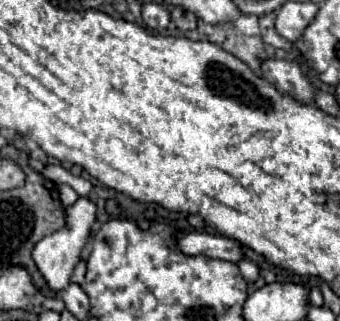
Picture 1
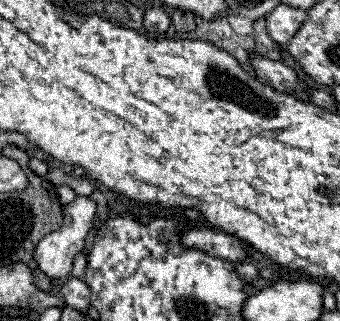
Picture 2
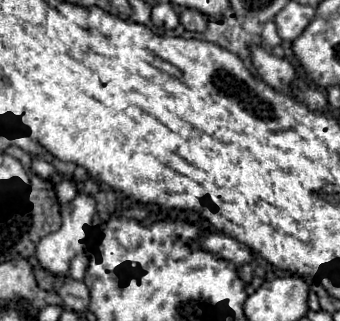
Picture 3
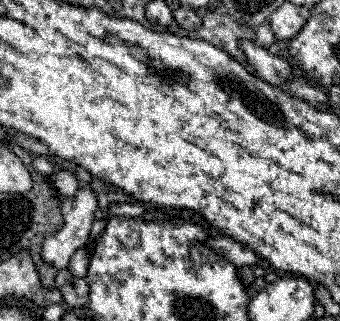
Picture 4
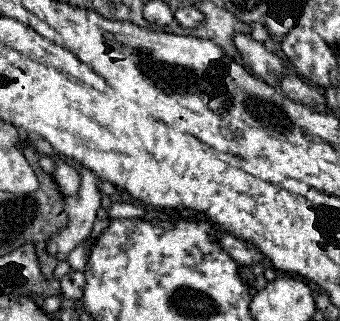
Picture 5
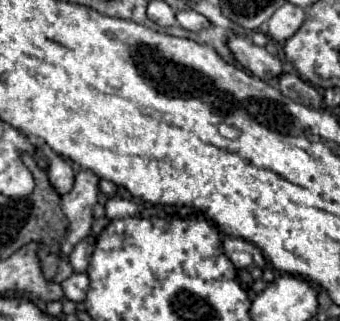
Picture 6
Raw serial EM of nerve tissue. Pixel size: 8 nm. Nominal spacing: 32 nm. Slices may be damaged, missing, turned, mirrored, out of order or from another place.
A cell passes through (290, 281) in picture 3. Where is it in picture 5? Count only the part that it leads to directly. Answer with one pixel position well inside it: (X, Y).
(287, 303)

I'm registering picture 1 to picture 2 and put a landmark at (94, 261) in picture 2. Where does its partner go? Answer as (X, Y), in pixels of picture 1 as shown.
(94, 265)

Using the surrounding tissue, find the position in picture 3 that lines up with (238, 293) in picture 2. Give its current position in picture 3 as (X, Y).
(239, 292)

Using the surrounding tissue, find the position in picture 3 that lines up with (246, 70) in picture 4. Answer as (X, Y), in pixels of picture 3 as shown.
(247, 71)

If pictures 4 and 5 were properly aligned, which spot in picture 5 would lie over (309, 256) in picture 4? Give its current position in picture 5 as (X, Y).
(309, 255)

